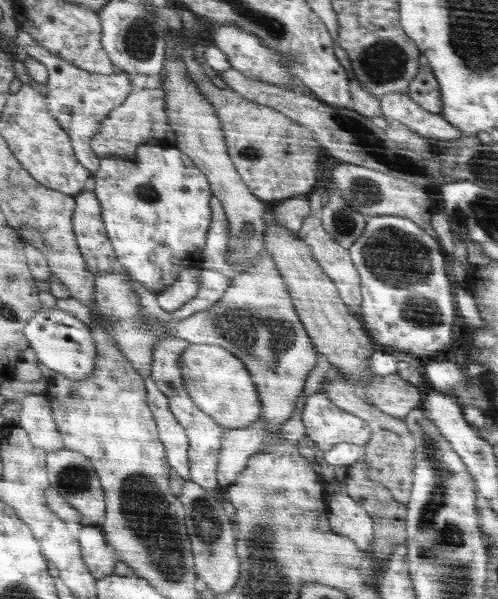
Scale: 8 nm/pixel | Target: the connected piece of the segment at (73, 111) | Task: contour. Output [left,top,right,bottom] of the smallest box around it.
[18,28,133,173]

